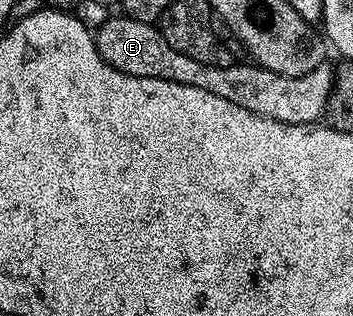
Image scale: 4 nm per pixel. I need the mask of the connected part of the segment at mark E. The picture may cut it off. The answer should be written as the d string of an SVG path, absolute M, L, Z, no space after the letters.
M126 16L118 17L109 19L95 34L95 46L99 54L110 66L117 68L117 72L138 78L156 78L182 86L205 88L205 92L213 92L213 96L233 100L233 104L241 104L241 108L257 116L272 118L285 124L310 126L326 115L329 96L335 87L335 72L330 65L318 66L313 68L313 72L294 78L269 72L269 68L258 64L201 64L201 60L193 60L193 56L184 56L182 52L177 52L177 48L173 48L173 44L165 40L158 25Z

